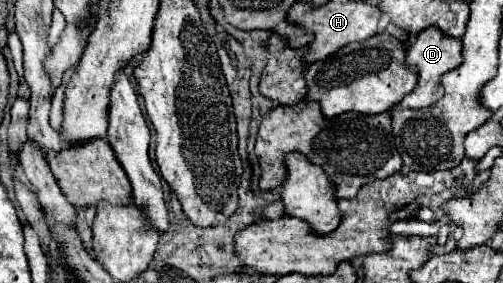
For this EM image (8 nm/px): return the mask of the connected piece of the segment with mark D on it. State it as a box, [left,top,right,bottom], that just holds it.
[395,28,463,110]

